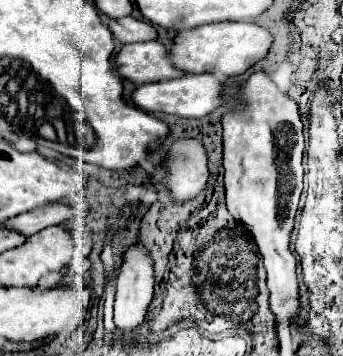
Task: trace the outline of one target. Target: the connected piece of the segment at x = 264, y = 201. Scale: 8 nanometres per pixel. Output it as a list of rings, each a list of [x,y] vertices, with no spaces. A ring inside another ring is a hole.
[[[262,71],[254,73],[242,85],[242,95],[248,101],[248,107],[240,113],[228,113],[222,117],[226,207],[256,241],[268,275],[270,309],[274,313],[274,321],[294,321],[300,315],[300,295],[296,277],[298,261],[290,251],[290,233],[294,229],[304,179],[302,121],[296,101],[284,95]]]

